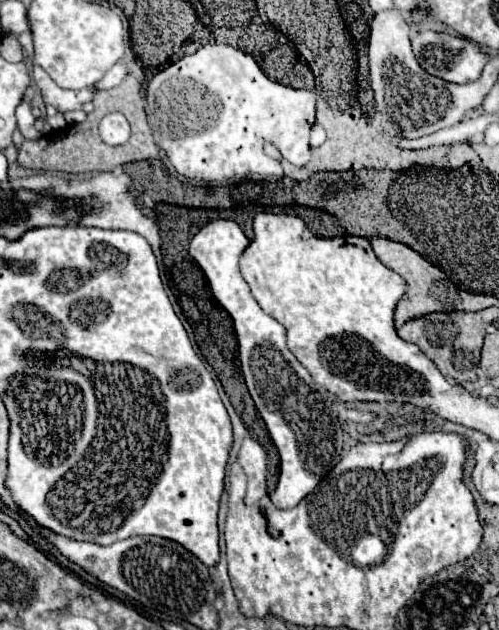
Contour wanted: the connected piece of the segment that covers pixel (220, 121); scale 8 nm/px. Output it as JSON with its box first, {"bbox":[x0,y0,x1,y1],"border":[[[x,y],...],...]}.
{"bbox":[147,42,315,186],"border":[[[211,42],[201,46],[195,54],[183,56],[179,62],[153,76],[147,86],[147,116],[156,145],[165,150],[168,160],[161,162],[171,174],[171,180],[175,178],[180,182],[184,178],[201,180],[204,184],[233,186],[271,174],[277,180],[285,182],[285,174],[273,170],[273,158],[267,158],[263,146],[267,142],[273,142],[279,148],[281,156],[295,166],[305,166],[309,162],[309,130],[315,124],[315,92],[295,90],[285,84],[273,82],[265,74],[261,74],[261,68],[253,56],[229,44]]]}

